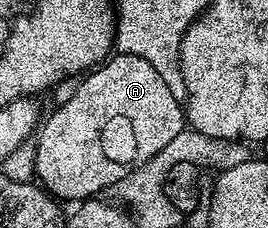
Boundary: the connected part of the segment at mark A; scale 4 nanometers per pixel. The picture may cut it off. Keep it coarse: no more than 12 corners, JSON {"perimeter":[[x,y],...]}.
{"perimeter":[[112,54],[42,120],[34,178],[86,201],[185,130],[184,104]]}

